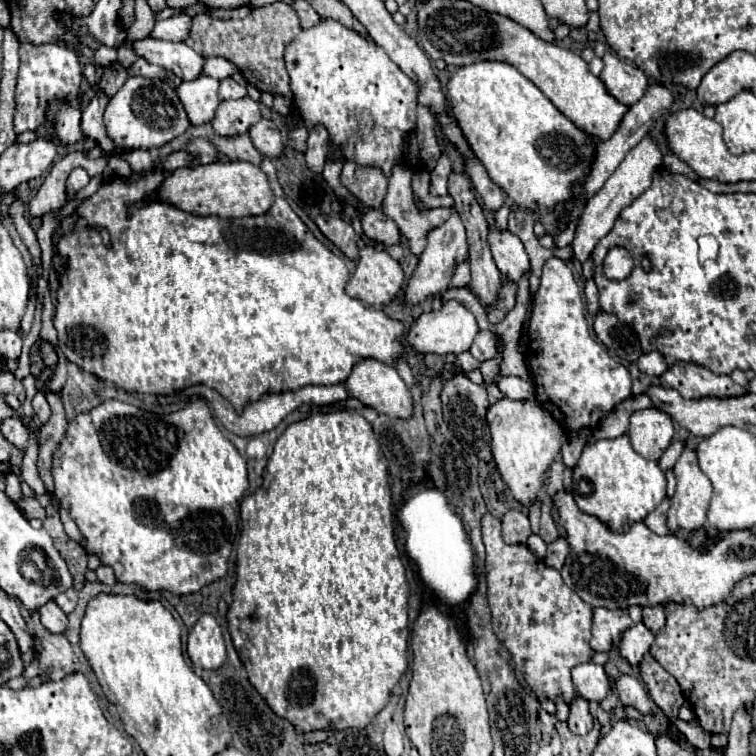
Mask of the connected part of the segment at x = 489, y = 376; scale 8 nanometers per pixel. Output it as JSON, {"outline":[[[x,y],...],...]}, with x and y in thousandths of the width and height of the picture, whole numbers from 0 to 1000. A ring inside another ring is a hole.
{"outline":[[[656,442],[656,450],[659,450],[659,455],[661,455],[659,468],[656,468],[651,476],[638,479],[638,484],[635,484],[635,492],[638,492],[638,497],[640,497],[640,511],[659,508],[659,503],[664,500],[664,497],[661,497],[661,479],[664,479],[664,463],[667,463],[667,452],[664,452],[664,444],[659,444],[659,442]]]}

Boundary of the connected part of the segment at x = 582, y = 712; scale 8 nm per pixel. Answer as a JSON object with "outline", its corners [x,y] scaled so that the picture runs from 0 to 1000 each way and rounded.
{"outline":[[[770,921],[759,923],[759,929],[754,931],[751,963],[759,971],[775,971],[775,968],[780,968],[783,958],[786,958],[786,947],[780,944],[780,931]]]}

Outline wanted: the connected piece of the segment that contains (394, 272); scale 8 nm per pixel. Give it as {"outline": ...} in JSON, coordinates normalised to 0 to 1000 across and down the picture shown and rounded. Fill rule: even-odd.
{"outline":[[[479,328],[471,360],[466,362],[458,389],[487,402],[511,405],[532,389],[534,357],[526,344],[516,341],[511,331]]]}

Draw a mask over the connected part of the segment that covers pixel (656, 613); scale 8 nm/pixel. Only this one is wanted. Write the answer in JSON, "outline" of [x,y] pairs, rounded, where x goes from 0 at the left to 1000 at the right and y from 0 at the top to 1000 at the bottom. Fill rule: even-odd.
{"outline":[[[854,804],[852,807],[852,820],[849,820],[865,839],[881,825],[881,810],[878,804]]]}

